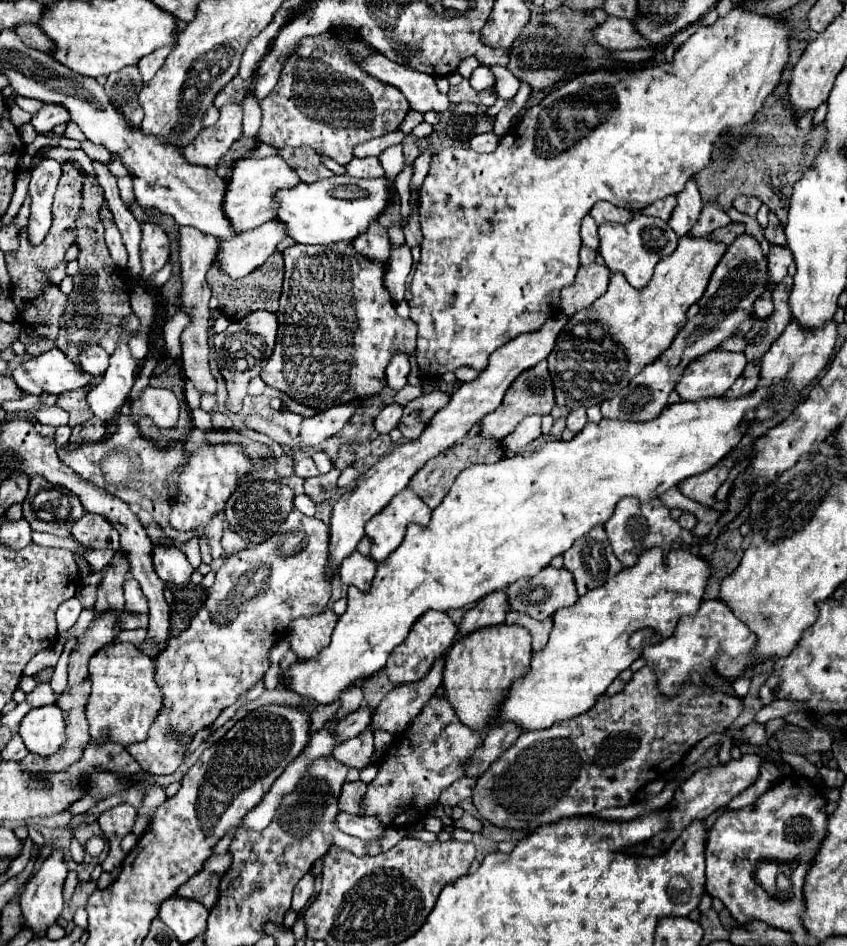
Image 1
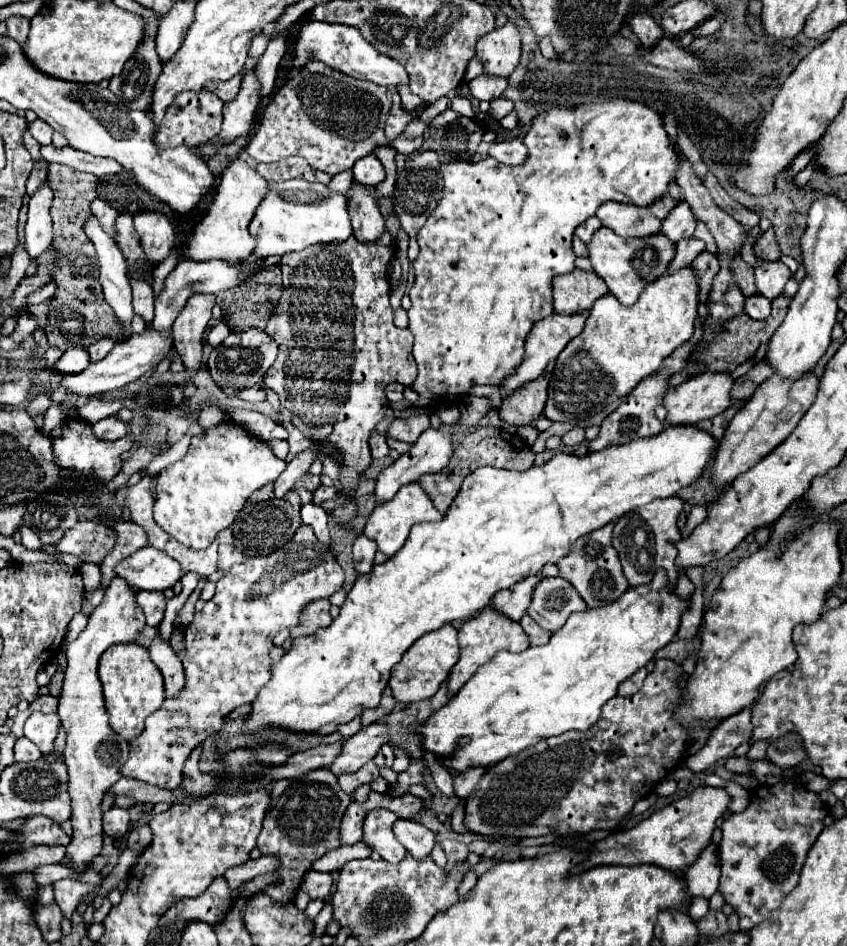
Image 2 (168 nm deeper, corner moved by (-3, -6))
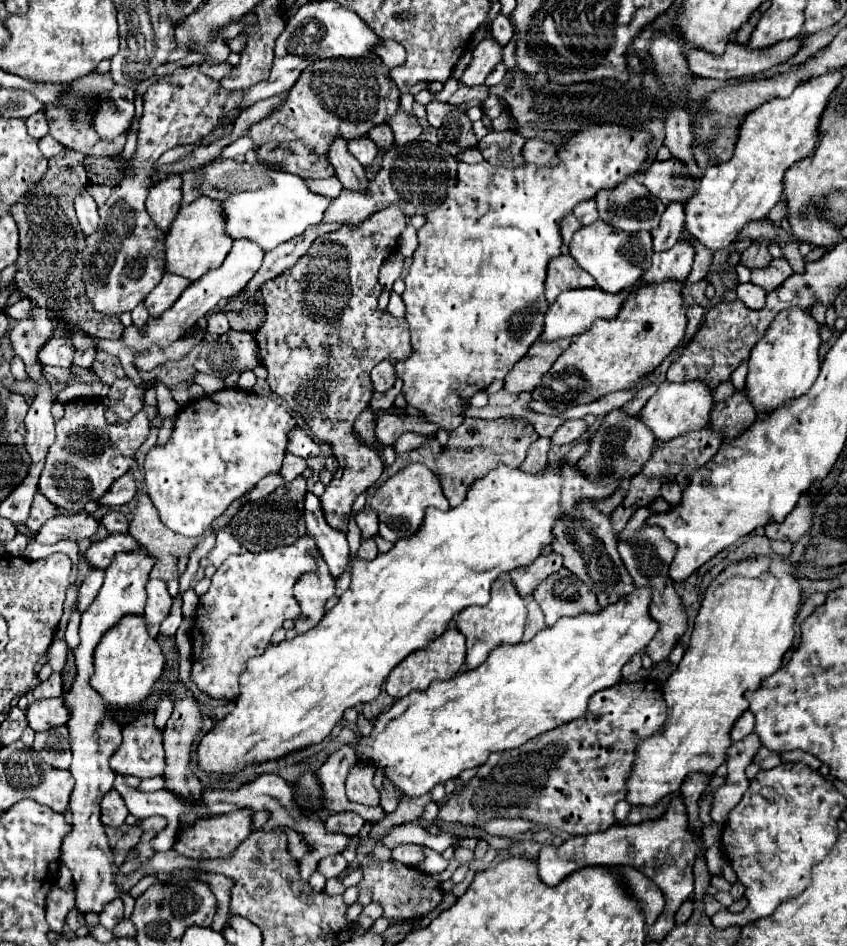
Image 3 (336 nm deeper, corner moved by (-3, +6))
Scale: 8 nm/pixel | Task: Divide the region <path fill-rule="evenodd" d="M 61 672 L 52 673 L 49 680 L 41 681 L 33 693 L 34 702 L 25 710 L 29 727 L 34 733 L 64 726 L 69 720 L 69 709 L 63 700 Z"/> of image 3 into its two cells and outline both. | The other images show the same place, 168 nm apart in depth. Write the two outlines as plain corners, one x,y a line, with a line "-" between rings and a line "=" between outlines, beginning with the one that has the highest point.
61,672
52,673
49,680
41,681
33,693
35,700
50,699
63,695
63,682
61,680
=
63,695
35,700
28,705
25,713
34,733
62,727
69,720
69,709
65,706

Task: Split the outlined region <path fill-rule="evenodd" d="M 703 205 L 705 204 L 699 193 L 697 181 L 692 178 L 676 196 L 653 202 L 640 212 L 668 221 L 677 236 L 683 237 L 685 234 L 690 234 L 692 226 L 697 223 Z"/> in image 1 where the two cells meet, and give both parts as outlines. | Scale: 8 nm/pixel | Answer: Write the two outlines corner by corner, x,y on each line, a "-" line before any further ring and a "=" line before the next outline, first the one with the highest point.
694,178
685,183
683,191
679,192
676,197
678,203
676,203
668,224
671,225
678,237
683,237
685,234
690,234
690,230
697,223
705,204
=
671,196
667,199
661,199
659,201
653,202
653,204
640,210
640,212
645,213
645,215
661,217
662,220
669,221
671,219
671,214
673,214
676,207
677,197

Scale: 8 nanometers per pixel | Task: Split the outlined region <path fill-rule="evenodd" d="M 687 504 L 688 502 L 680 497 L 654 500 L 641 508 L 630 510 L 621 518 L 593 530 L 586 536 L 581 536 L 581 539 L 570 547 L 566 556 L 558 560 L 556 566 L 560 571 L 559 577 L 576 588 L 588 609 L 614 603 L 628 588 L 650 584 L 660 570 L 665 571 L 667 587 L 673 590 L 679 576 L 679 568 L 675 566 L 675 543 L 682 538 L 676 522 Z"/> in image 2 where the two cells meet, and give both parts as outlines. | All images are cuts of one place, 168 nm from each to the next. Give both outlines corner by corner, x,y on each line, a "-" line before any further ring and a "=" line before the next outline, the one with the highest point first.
680,497
654,500
641,508
630,510
614,521
612,542
618,551
624,577
631,587
650,584
655,574
665,571
667,587
673,590
678,582
679,568
675,566
677,558
676,540
680,540
679,527
676,525
679,514
688,502
=
610,522
593,530
592,533
581,536
581,539
570,547
570,551
558,560
556,566
560,571
559,577
564,578
576,588
578,595
583,598
589,608
599,608
614,603
619,596
631,588
624,577
618,551
614,549
612,542
615,523

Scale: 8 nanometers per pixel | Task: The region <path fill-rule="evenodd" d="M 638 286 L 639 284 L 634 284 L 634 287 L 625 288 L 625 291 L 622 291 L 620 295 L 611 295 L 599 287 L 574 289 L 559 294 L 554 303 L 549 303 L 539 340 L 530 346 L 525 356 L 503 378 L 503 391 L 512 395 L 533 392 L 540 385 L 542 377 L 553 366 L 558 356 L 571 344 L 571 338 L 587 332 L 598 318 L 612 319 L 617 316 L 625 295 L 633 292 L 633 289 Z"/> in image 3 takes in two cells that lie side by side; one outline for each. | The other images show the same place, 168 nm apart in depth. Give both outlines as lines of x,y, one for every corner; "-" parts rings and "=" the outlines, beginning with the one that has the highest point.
634,284
634,287
625,288
625,291
622,291
620,295
611,295
609,292
605,292
599,287
562,292
557,296
554,303
549,303
539,340
549,343
564,337
571,339
573,336
582,335
584,332
587,332
598,318
614,318
618,314
625,295
633,292
633,289
638,288
638,286
639,284
=
564,337
546,343
536,340
525,356
514,365
510,373
503,378
503,391
512,395
531,393
540,385
542,377
553,366
558,356
571,344
571,339

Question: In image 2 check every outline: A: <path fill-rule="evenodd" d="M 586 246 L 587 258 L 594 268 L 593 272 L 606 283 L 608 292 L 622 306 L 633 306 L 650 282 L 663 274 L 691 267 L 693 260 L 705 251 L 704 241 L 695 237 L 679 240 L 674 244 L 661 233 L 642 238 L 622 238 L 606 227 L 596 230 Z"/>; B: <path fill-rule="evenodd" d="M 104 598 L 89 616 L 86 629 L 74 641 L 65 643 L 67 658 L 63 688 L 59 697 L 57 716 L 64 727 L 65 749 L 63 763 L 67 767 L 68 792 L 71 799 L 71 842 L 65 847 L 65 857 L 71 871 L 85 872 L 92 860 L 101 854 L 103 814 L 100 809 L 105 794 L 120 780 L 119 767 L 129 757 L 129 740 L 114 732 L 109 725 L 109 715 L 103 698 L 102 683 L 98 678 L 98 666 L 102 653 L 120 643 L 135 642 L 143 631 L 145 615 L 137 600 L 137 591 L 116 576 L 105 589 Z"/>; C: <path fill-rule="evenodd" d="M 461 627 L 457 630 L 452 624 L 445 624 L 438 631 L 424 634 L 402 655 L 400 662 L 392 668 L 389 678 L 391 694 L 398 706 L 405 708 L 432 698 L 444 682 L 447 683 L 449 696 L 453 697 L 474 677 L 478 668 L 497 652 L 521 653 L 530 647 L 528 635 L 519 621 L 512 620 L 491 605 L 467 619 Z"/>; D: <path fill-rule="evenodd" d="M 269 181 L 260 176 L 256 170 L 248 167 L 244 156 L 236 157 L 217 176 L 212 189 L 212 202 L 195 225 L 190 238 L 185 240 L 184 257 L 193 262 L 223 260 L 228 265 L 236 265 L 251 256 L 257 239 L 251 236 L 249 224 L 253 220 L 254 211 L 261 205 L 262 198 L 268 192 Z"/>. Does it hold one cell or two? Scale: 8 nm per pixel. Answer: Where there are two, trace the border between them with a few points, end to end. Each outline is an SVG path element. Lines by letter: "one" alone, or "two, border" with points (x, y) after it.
A: two, border (676, 244), (673, 257), (665, 269), (666, 272)
B: one
C: two, border (457, 630), (459, 657), (450, 670), (447, 682)
D: one

